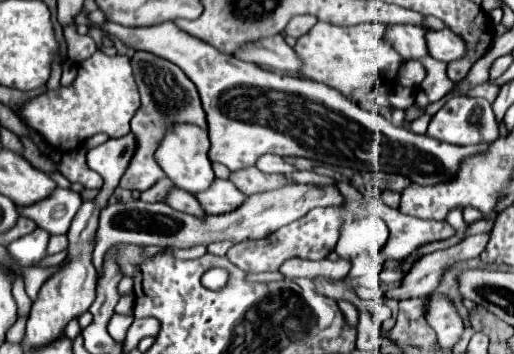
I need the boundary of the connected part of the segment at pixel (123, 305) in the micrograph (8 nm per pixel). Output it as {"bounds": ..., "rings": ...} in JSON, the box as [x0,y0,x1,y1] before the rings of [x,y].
{"bounds":[115,296,135,316],"rings":[[[123,296],[123,298],[117,302],[117,306],[115,306],[115,314],[131,316],[131,312],[133,312],[133,302],[135,302],[133,296]]]}

